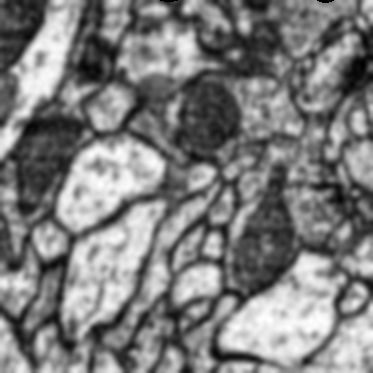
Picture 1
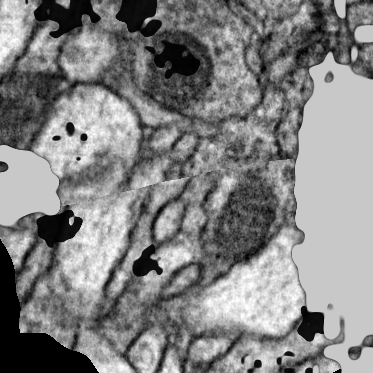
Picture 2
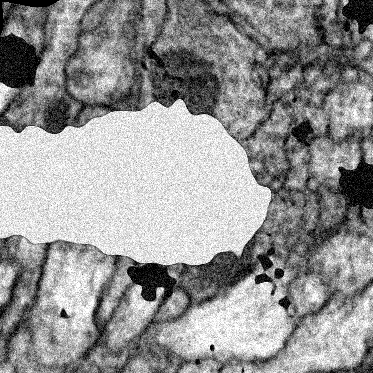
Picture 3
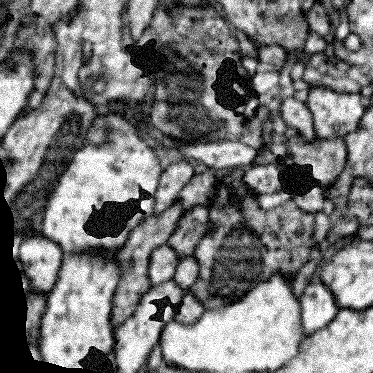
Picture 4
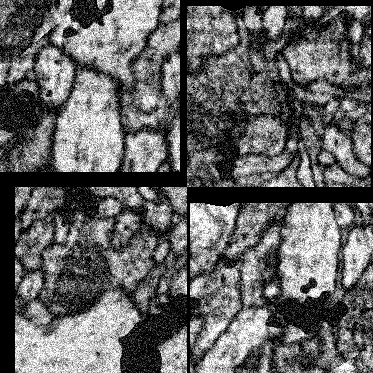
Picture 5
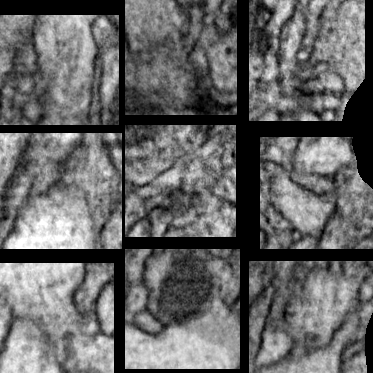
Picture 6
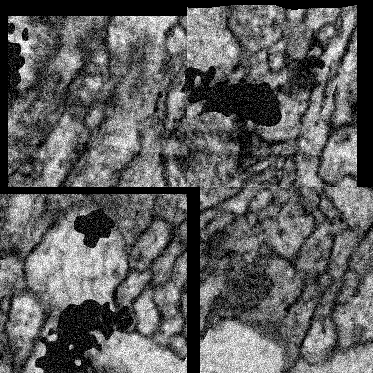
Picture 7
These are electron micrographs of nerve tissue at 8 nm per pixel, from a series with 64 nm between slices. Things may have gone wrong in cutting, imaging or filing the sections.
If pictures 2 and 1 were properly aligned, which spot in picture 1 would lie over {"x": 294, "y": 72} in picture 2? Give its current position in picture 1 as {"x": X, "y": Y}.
{"x": 337, "y": 101}

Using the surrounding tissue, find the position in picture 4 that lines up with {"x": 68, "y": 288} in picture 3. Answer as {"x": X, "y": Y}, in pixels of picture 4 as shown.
{"x": 81, "y": 295}

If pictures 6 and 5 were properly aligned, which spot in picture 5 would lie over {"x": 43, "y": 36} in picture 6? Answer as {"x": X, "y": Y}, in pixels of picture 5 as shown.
{"x": 289, "y": 225}

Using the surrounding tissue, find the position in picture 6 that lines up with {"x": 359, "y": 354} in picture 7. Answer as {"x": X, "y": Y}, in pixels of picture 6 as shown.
{"x": 314, "y": 362}

